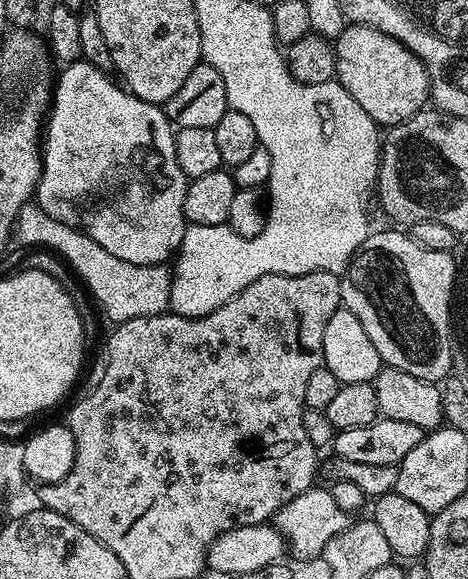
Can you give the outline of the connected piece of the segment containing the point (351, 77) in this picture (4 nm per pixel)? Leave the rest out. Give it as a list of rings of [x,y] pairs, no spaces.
[[[347,24],[346,29],[333,42],[336,55],[335,78],[368,111],[379,127],[398,125],[412,115],[421,113],[430,101],[430,80],[420,58],[404,43],[376,31],[376,27]]]

